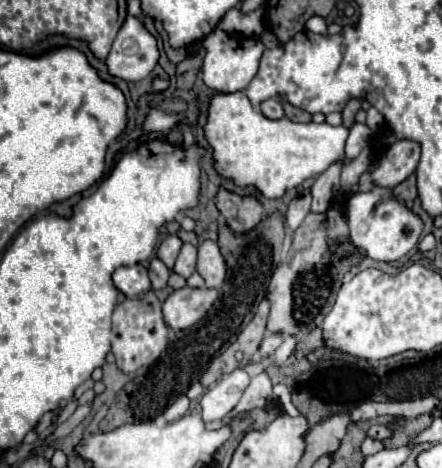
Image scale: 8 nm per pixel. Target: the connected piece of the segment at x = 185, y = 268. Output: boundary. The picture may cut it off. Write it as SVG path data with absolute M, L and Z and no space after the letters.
M183 244L181 246L181 252L179 252L179 258L175 262L175 272L181 274L183 278L189 278L193 272L195 272L195 260L197 260L197 248L193 244Z

